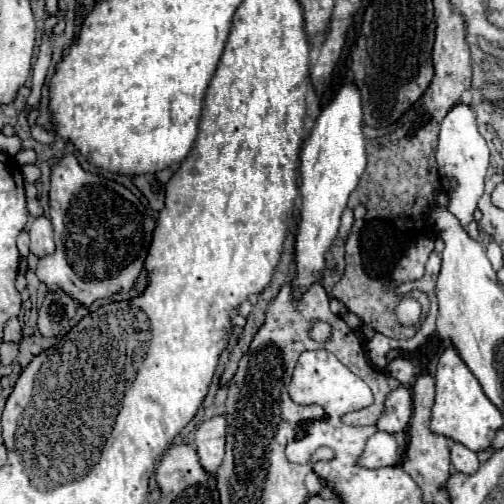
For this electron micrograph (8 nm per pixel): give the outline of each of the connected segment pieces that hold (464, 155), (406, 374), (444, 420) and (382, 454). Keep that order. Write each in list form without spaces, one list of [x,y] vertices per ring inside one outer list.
[[[457,104],[445,120],[441,122],[439,132],[439,148],[437,148],[437,166],[439,172],[447,172],[449,190],[447,190],[447,210],[461,222],[467,230],[473,222],[473,212],[477,210],[477,202],[483,196],[483,184],[489,168],[489,148],[475,124],[475,112],[467,104]]]
[[[395,358],[395,360],[391,360],[385,372],[387,372],[389,376],[397,378],[401,384],[411,384],[413,378],[415,378],[413,364],[411,364],[407,358]]]
[[[449,346],[439,358],[435,384],[437,392],[435,392],[431,430],[435,434],[441,434],[445,438],[451,438],[467,446],[473,452],[483,452],[491,448],[497,430],[503,428],[503,416],[497,410],[497,406],[485,396],[479,380],[469,372],[469,368],[463,364],[453,346]]]
[[[377,432],[369,438],[361,458],[357,460],[357,466],[363,468],[381,468],[381,466],[393,466],[397,464],[397,444],[391,434]]]

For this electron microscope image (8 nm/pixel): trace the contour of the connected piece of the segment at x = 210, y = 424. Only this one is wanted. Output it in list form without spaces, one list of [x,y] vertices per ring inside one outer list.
[[[213,416],[211,420],[205,420],[199,430],[195,432],[195,444],[197,444],[197,454],[201,458],[201,464],[205,470],[211,474],[217,472],[217,468],[223,462],[225,456],[225,418],[223,416]]]

